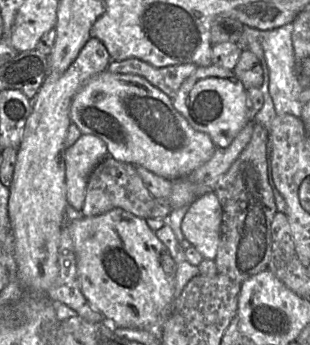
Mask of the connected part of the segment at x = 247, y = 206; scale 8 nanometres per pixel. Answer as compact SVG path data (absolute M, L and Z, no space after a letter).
M254 121L252 124L249 143L214 190L221 206L220 242L214 262L219 274L240 284L268 269L272 253L271 223L278 212L268 179L267 131L261 124Z

